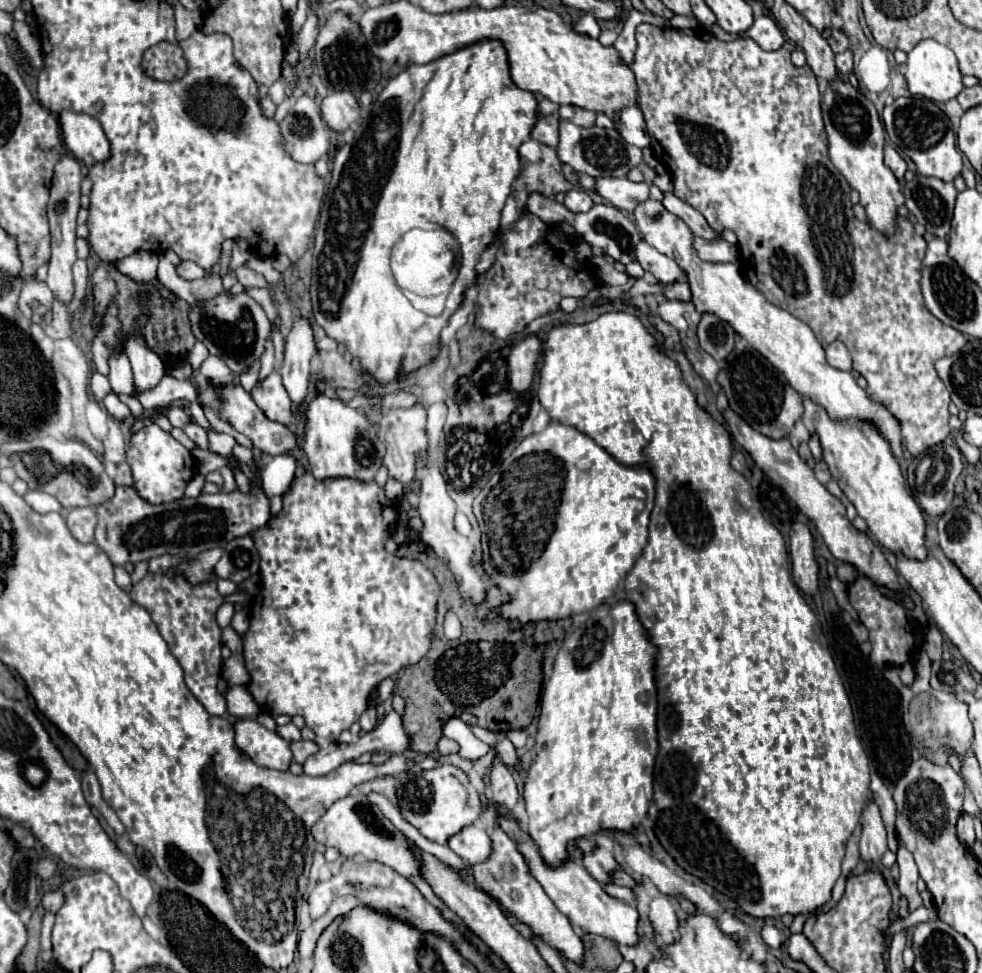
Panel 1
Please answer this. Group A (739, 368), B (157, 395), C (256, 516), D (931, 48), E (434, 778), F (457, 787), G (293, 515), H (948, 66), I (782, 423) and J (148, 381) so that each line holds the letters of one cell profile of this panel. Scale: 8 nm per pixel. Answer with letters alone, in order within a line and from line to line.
A I
B
C
D H
E F
G
J

